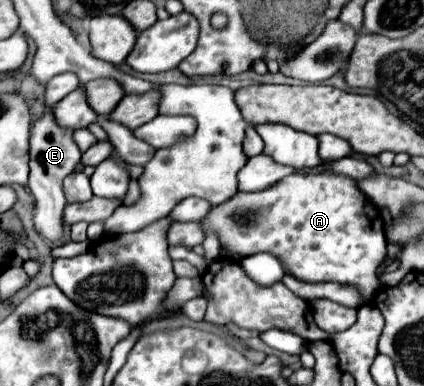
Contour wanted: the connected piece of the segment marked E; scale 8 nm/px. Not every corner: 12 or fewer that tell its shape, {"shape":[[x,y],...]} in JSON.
{"shape":[[53,108],[31,128],[35,228],[63,236],[63,178],[81,150]]}

